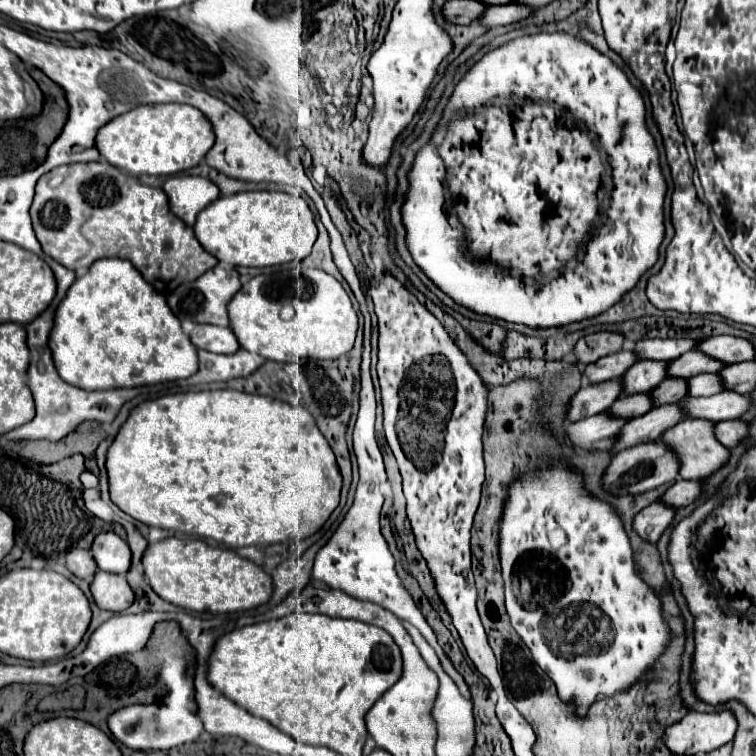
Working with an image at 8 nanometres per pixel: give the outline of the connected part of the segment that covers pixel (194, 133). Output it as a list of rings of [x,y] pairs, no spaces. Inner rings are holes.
[[[138,105],[136,109],[108,121],[96,137],[98,153],[110,165],[132,175],[176,175],[192,169],[214,145],[214,133],[208,119],[190,105]]]

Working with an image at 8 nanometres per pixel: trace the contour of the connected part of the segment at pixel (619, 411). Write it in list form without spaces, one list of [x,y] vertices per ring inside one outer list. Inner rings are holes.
[[[638,393],[638,395],[618,397],[618,401],[614,401],[614,405],[610,409],[606,409],[606,413],[610,413],[610,417],[632,419],[632,417],[644,415],[650,409],[652,409],[650,395],[648,393]]]

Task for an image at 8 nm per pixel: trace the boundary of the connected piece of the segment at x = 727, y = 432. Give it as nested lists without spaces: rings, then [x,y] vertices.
[[[718,421],[714,425],[714,435],[716,439],[722,443],[722,445],[728,445],[728,447],[734,447],[740,443],[742,437],[746,437],[748,429],[746,429],[746,423],[744,421]]]

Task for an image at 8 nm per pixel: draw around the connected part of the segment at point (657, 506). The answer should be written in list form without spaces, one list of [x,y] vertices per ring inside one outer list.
[[[652,503],[648,507],[644,507],[642,511],[636,513],[634,517],[634,523],[632,523],[632,529],[648,543],[656,543],[660,533],[672,523],[672,517],[674,517],[674,511],[672,507],[668,505],[662,505],[662,503]]]

